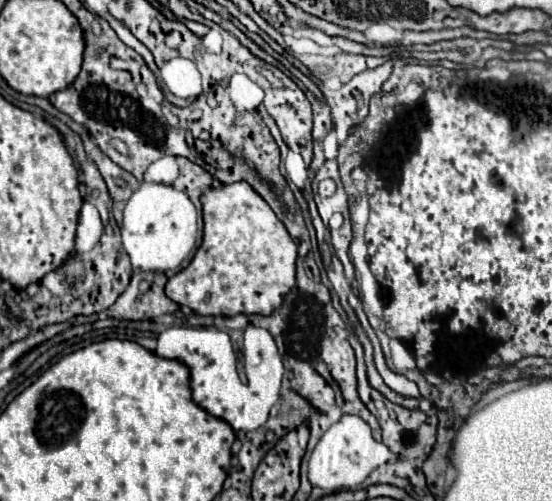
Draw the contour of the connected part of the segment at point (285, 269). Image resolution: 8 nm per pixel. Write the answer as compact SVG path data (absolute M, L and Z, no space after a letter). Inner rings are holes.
M237 181L231 185L211 187L201 195L203 205L203 241L197 247L191 263L175 273L167 285L165 293L181 307L189 307L199 315L271 315L275 307L283 301L283 295L295 285L295 259L297 245L287 233L285 225L275 217L271 207L263 201L263 197L245 181Z

